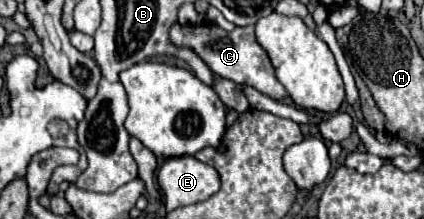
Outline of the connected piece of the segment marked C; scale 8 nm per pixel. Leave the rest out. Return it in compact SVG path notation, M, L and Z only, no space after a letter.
M179 21L173 23L173 27L169 29L169 43L177 45L177 47L187 47L191 51L195 51L203 63L217 75L223 79L231 79L233 83L239 85L251 85L257 91L261 91L263 95L281 101L287 91L285 87L277 81L273 65L269 61L267 51L257 43L253 27L235 27L231 33L213 25L213 23L201 23L201 25L181 25Z

